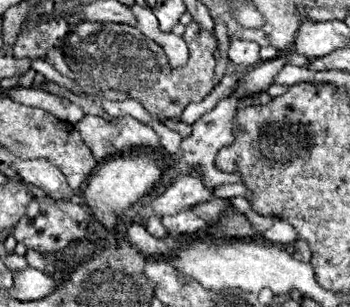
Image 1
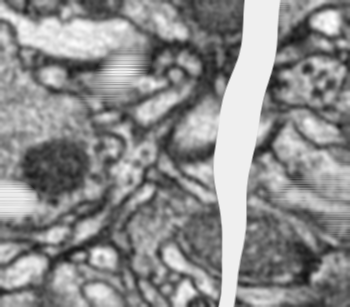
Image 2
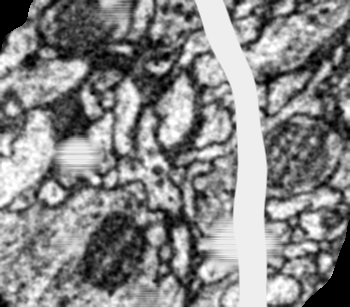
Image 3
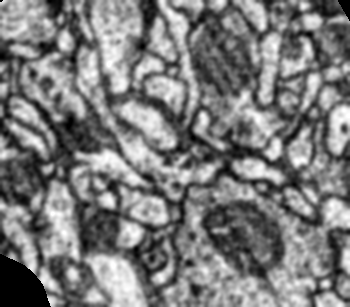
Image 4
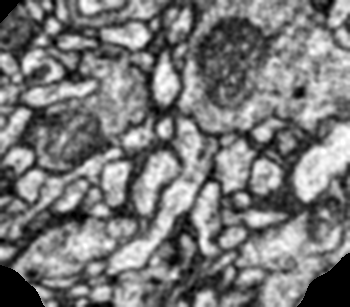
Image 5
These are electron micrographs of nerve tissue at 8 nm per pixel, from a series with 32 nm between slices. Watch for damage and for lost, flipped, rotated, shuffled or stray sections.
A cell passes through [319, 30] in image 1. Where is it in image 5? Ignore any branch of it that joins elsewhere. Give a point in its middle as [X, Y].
[258, 48]

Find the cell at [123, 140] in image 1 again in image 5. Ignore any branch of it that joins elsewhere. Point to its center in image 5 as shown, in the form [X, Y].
[114, 177]

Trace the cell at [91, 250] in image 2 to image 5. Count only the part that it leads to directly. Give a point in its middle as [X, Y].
[132, 35]

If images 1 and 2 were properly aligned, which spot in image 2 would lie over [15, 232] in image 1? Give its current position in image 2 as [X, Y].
[347, 72]

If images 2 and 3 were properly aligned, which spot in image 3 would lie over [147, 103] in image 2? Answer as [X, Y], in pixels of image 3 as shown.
[117, 139]

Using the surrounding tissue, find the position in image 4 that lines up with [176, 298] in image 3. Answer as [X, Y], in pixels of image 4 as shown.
[311, 199]

